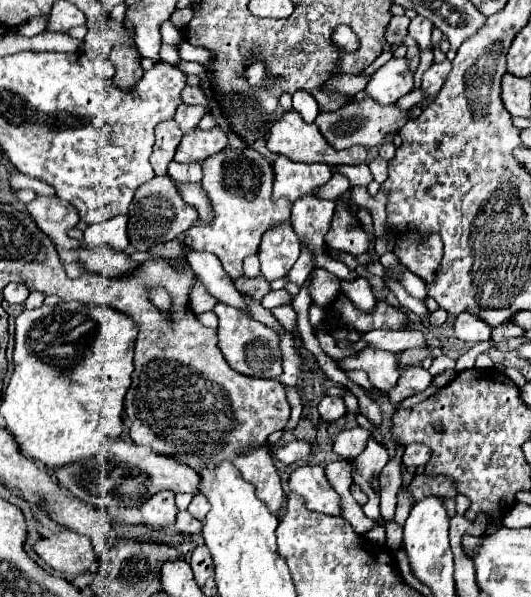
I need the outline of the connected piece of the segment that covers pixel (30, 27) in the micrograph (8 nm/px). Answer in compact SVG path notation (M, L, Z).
M39 16L37 20L29 20L17 27L19 34L27 37L37 36L45 30L45 22L47 22L47 16Z

